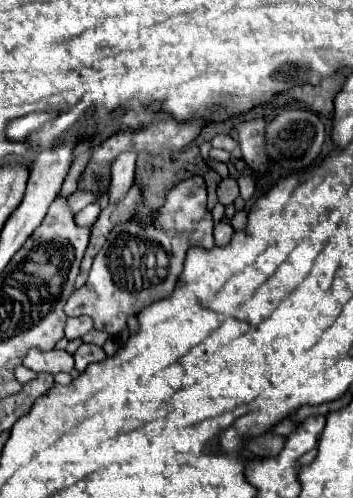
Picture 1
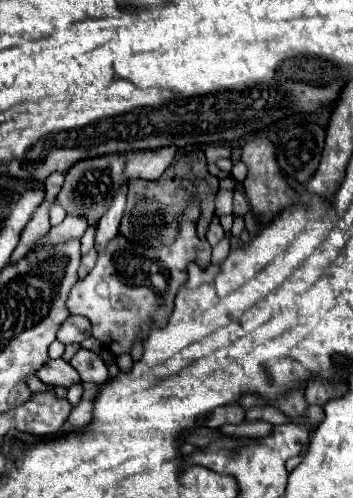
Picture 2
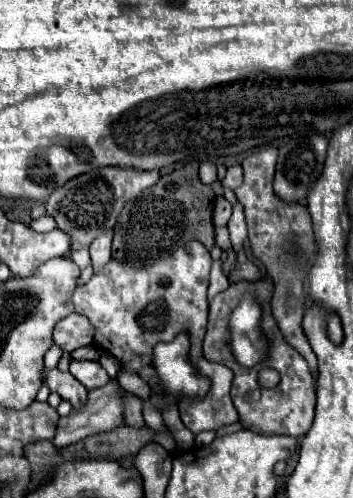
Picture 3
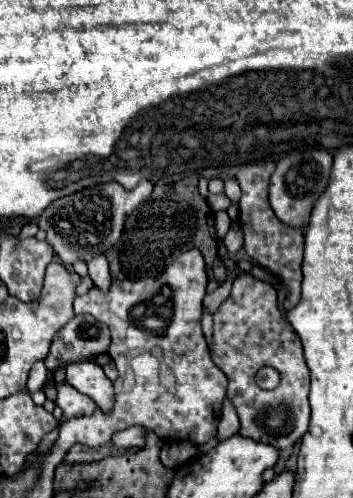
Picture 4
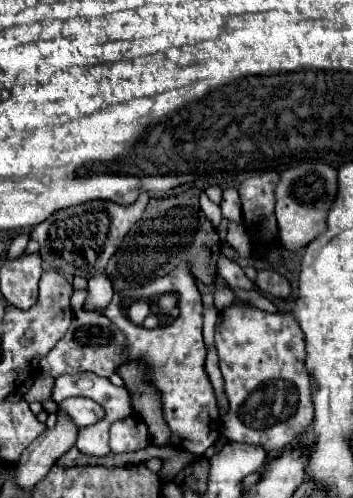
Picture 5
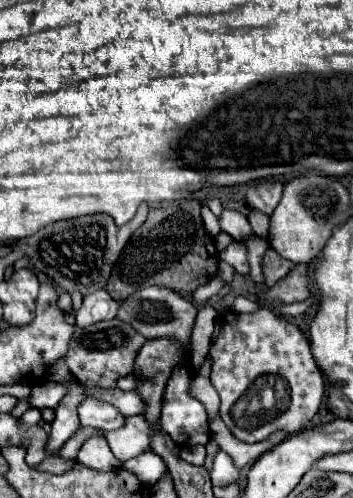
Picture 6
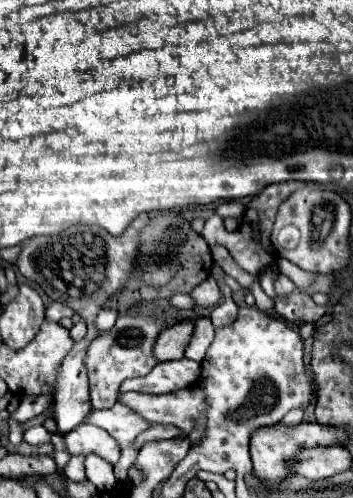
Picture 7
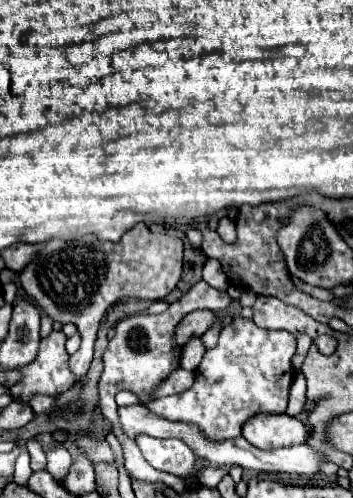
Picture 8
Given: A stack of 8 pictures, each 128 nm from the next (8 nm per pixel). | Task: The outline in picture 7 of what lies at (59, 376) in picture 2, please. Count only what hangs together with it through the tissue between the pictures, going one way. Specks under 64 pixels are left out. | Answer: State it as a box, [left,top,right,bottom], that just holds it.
[86,402,148,482]

